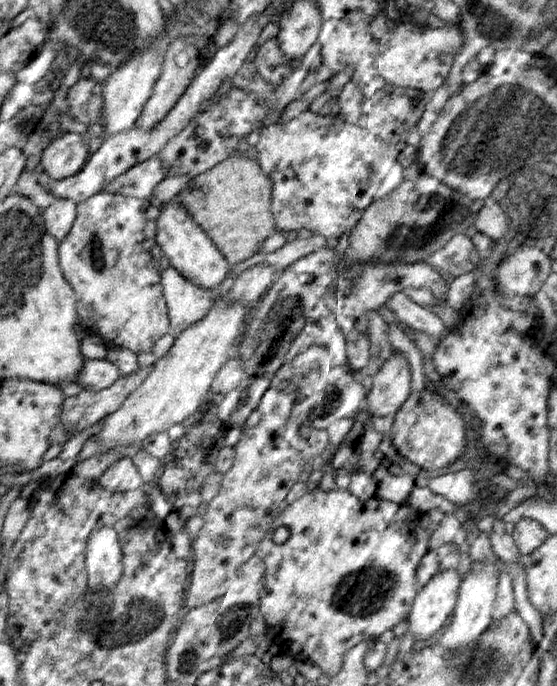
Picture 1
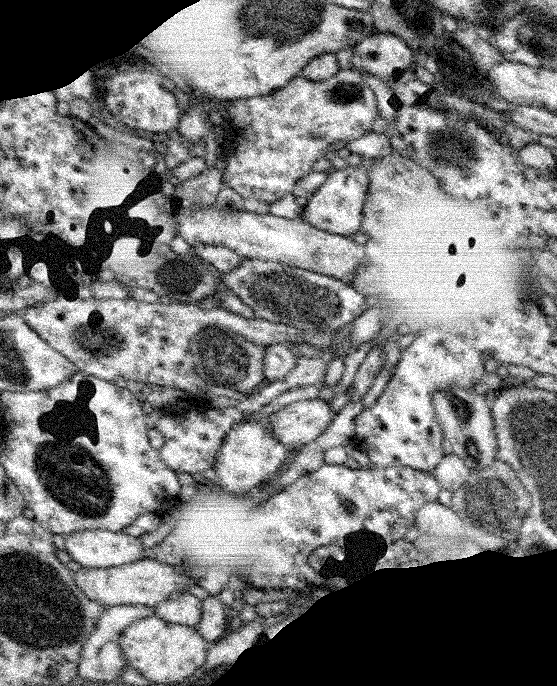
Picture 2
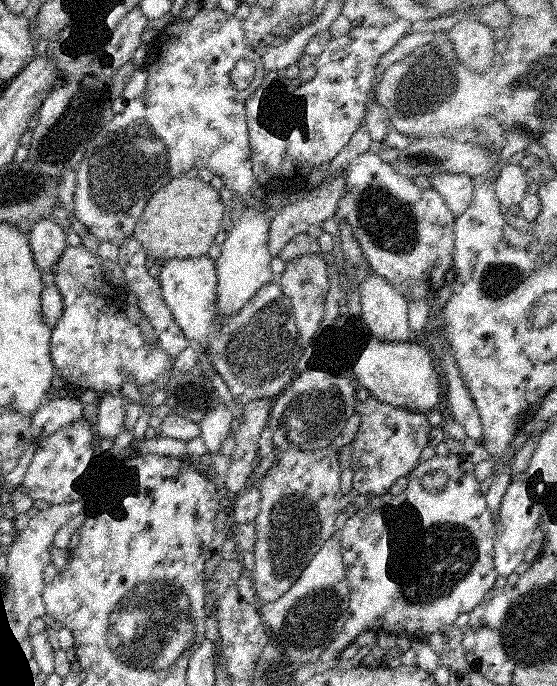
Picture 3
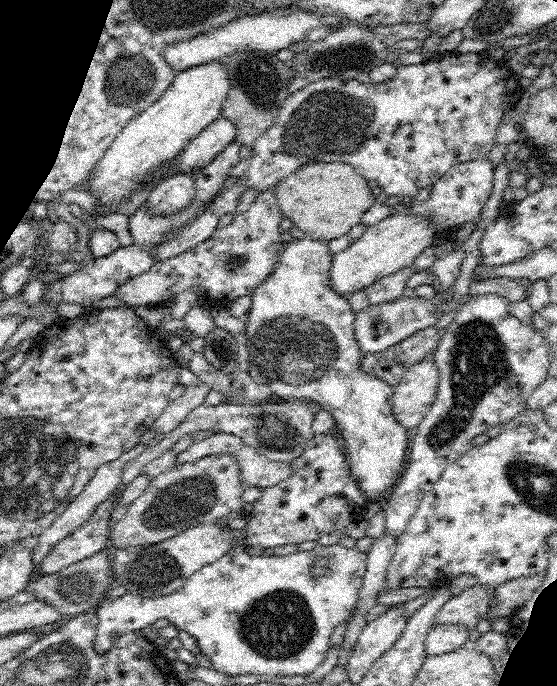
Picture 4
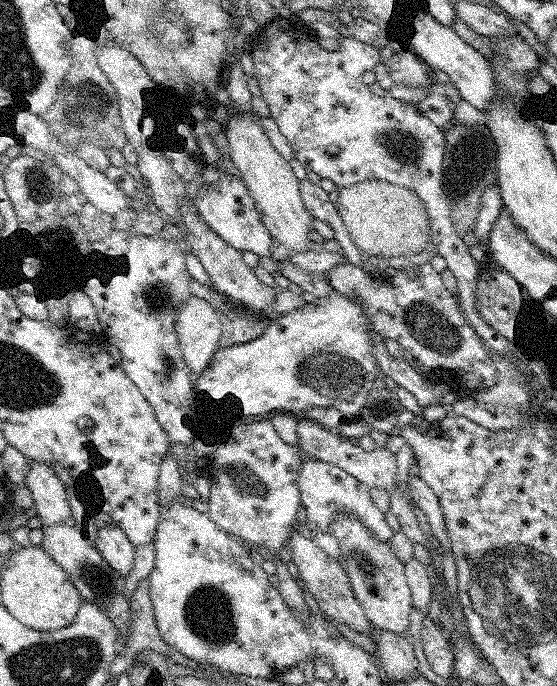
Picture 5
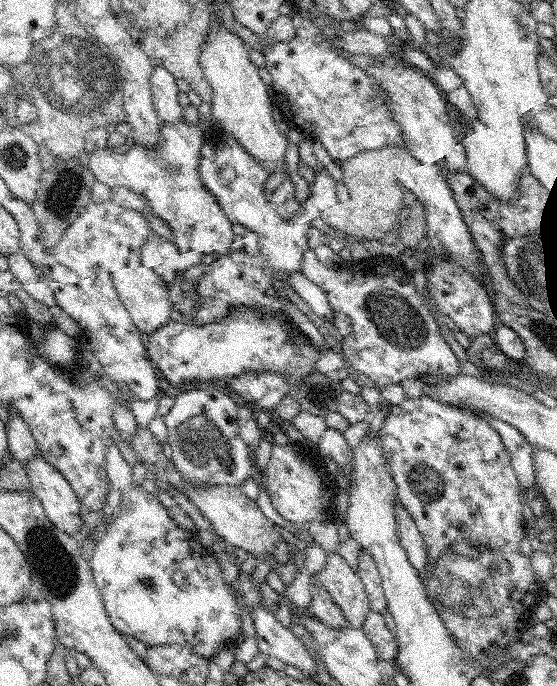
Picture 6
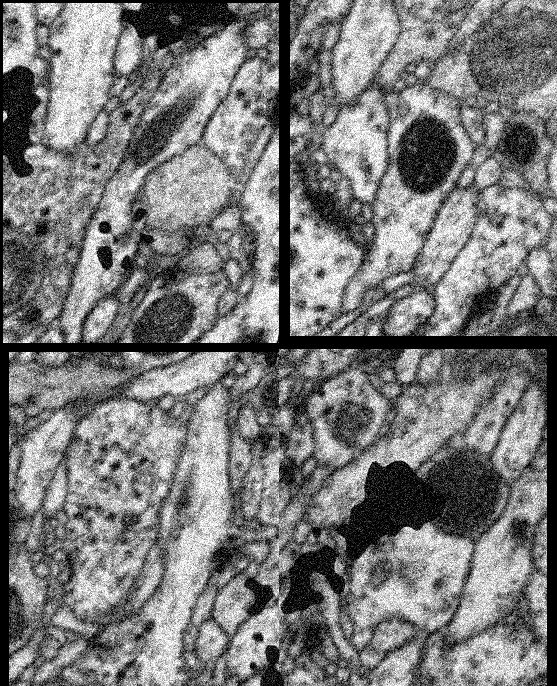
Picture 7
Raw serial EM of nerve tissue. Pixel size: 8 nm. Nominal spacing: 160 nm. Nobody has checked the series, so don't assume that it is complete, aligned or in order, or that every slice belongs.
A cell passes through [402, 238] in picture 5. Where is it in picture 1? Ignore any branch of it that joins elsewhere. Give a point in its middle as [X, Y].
[232, 202]

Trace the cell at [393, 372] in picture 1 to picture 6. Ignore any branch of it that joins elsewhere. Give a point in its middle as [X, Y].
[144, 296]

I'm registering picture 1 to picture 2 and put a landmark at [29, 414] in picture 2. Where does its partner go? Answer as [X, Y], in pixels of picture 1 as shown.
[291, 608]

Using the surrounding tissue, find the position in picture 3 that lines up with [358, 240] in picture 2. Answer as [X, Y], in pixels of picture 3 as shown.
[217, 264]

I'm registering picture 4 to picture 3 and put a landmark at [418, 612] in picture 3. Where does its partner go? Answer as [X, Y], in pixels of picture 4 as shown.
[221, 647]

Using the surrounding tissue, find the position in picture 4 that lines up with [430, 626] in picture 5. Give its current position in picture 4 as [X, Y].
[87, 534]

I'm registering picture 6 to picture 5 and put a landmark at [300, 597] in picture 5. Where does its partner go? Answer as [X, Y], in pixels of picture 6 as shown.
[249, 577]

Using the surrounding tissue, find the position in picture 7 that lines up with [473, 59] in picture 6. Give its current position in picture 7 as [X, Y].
[111, 65]

